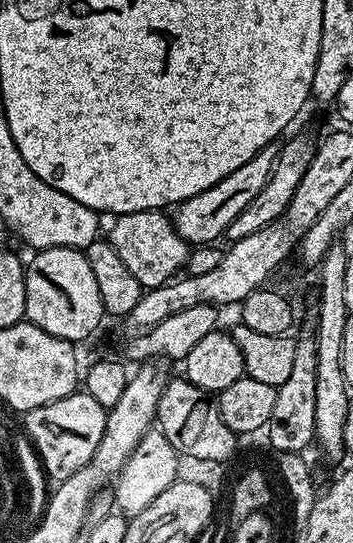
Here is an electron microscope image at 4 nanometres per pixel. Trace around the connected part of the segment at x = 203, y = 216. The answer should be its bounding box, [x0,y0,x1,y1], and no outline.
[171,142,278,245]

